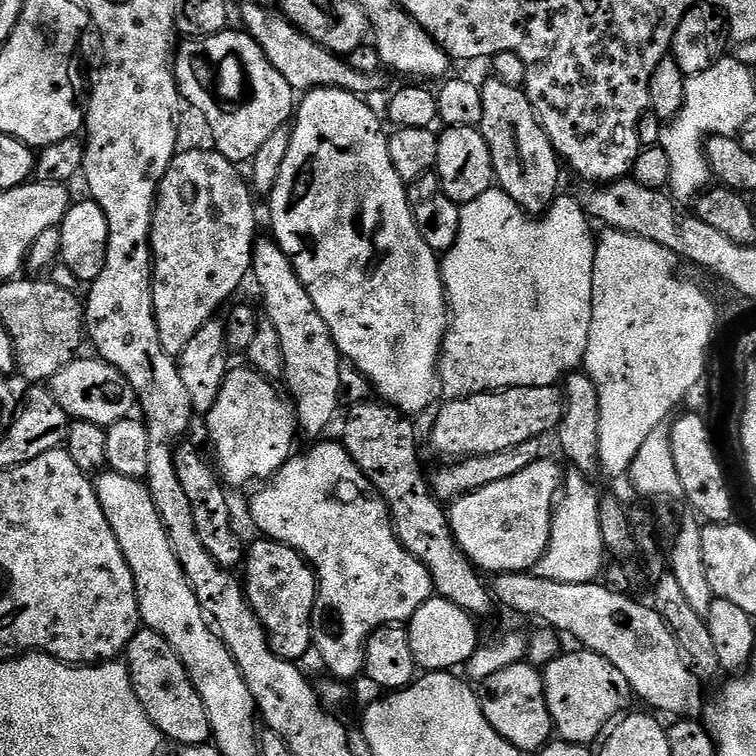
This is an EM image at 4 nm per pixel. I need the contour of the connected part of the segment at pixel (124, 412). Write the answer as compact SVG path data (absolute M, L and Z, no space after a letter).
M79 356L72 360L52 376L48 387L71 419L89 421L103 428L129 419L138 404L138 397L123 374L96 356Z

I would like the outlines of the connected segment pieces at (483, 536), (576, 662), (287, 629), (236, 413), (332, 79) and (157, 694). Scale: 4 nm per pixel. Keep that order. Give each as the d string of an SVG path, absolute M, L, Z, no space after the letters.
M541 458L526 466L526 470L518 470L518 474L513 474L511 478L502 478L502 482L490 482L490 486L482 486L467 496L451 501L447 509L448 521L458 546L481 573L526 572L535 569L536 563L547 550L552 537L552 513L561 491L562 471L559 466L548 458Z
M565 651L542 668L546 706L552 715L555 735L563 743L592 746L592 743L595 745L601 739L605 729L625 711L623 708L630 701L630 689L618 666L606 662L606 658L593 652L576 651L580 652Z
M256 538L246 552L246 559L242 565L242 583L250 606L254 614L262 622L262 626L268 631L270 643L274 654L278 654L284 660L300 662L307 652L313 651L312 646L312 615L316 605L316 585L318 583L316 573L312 571L311 564L304 559L304 555L285 544L279 544L277 540Z
M247 366L233 367L222 382L218 402L214 402L206 420L216 455L214 464L225 485L244 488L247 484L267 482L294 454L292 443L298 437L296 409L282 392L280 397L276 388L279 387L273 381Z
M248 4L240 12L240 20L243 31L249 32L262 46L262 54L290 82L292 91L297 94L307 94L316 88L341 88L352 92L361 98L367 97L367 92L376 92L380 88L380 76L369 74L362 70L354 70L354 66L348 64L347 59L336 56L330 50L318 46L302 30L298 30L275 7L267 8L264 4Z
M141 627L126 649L128 672L132 675L134 694L142 702L142 710L154 722L161 737L173 740L173 745L208 744L212 740L210 718L198 690L194 690L184 664L173 652L170 642L154 630Z

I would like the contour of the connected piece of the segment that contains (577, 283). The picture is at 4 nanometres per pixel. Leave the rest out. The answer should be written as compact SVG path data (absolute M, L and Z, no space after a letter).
M498 186L480 194L473 202L460 209L458 238L449 252L443 253L440 273L444 279L444 293L448 295L448 333L444 335L444 345L440 347L440 386L448 398L463 398L479 392L503 392L506 388L533 388L559 385L563 377L575 372L584 363L586 342L590 338L590 318L592 317L592 287L594 286L595 235L590 226L590 218L583 205L565 194L557 195L541 217L531 217L521 210L509 195Z

